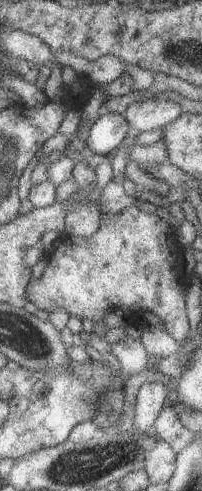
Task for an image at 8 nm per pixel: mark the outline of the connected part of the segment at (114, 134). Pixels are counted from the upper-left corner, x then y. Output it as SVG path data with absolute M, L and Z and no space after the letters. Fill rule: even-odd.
M119 114L103 115L90 131L88 148L96 154L113 153L129 133L134 133L127 120Z

